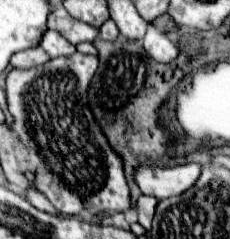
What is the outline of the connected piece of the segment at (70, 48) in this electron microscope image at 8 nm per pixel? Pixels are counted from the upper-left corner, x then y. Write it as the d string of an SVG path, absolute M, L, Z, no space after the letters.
M48 29L48 31L44 33L40 47L42 47L50 57L72 55L72 53L76 51L76 47L74 47L70 41L66 41L60 33L56 33L56 31L52 31L52 29Z

